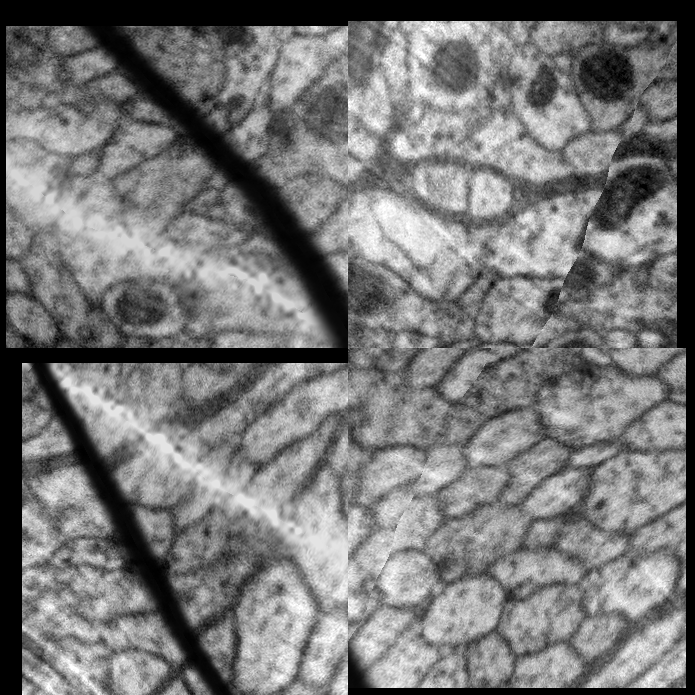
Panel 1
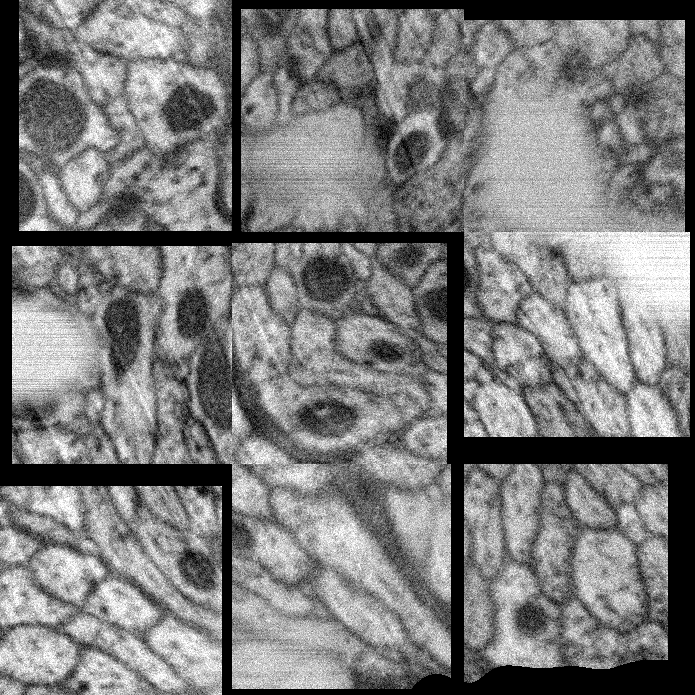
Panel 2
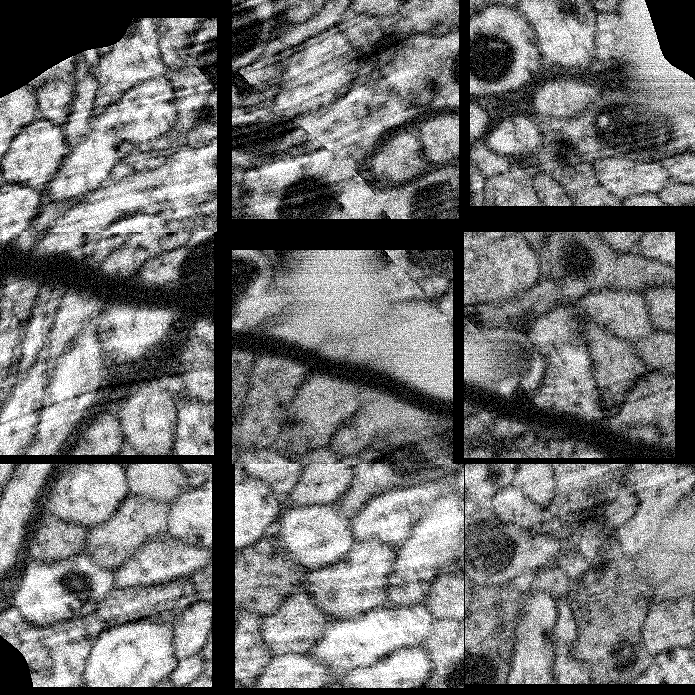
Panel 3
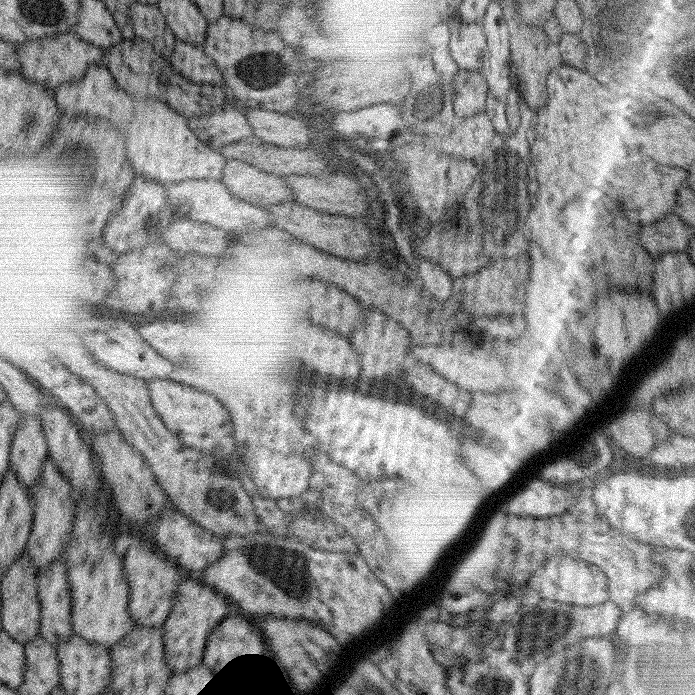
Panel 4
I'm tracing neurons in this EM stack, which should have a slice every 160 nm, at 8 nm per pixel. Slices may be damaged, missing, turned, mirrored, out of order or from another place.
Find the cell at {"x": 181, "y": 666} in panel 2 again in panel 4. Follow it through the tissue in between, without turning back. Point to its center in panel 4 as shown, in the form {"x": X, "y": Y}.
{"x": 193, "y": 617}

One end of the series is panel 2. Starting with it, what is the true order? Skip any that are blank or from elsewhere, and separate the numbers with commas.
2, 3, 1, 4

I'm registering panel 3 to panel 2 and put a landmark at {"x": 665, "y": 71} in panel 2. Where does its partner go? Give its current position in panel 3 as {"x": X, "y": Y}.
{"x": 650, "y": 596}

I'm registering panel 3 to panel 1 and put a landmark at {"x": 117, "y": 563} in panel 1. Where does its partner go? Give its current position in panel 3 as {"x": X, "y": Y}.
{"x": 136, "y": 239}

